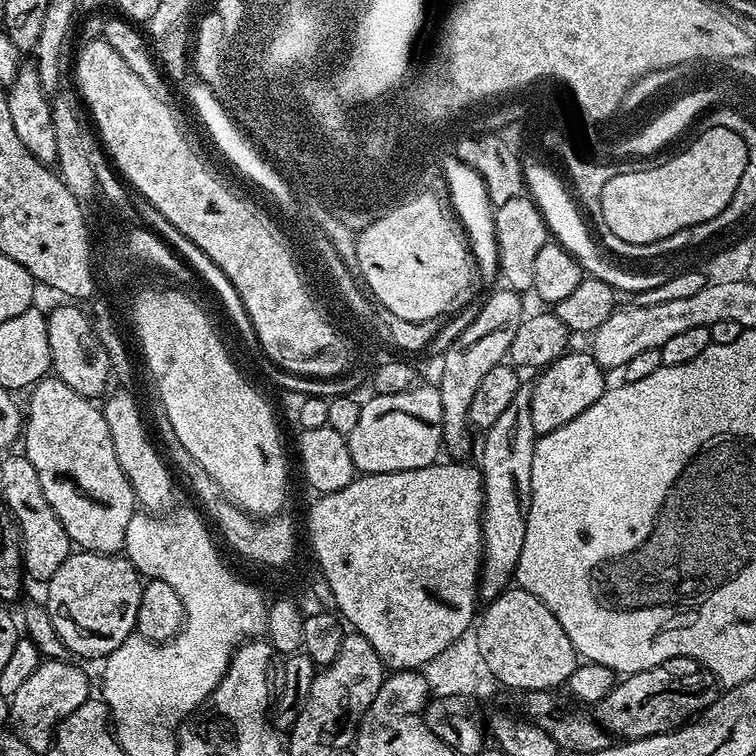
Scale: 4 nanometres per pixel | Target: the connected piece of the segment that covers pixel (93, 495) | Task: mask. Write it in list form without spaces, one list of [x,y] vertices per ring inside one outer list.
[[[45,378],[31,389],[32,397],[28,400],[28,412],[26,408],[26,423],[22,428],[22,448],[23,455],[34,466],[34,470],[38,470],[38,482],[42,486],[42,494],[46,494],[46,502],[50,502],[50,506],[54,510],[54,514],[58,514],[58,518],[62,522],[62,526],[66,530],[66,534],[72,539],[73,545],[77,549],[86,552],[106,552],[116,554],[124,547],[124,539],[126,538],[126,528],[128,527],[131,516],[137,512],[138,505],[136,503],[136,495],[130,486],[130,482],[126,478],[126,474],[122,470],[122,466],[118,462],[118,454],[114,454],[114,442],[110,438],[110,426],[106,426],[106,418],[103,411],[99,407],[96,408],[89,397],[78,394],[74,390],[70,390],[70,386],[66,386],[66,382],[55,378]]]

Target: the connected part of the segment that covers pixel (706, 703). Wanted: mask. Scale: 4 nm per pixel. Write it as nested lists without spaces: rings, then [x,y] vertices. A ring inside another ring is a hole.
[[[661,666],[642,670],[625,675],[621,684],[620,681],[613,683],[610,694],[606,694],[606,698],[602,698],[598,705],[598,719],[604,731],[613,737],[620,736],[616,738],[621,741],[650,738],[688,723],[716,701],[718,688],[711,672],[699,670],[679,676],[670,669]]]

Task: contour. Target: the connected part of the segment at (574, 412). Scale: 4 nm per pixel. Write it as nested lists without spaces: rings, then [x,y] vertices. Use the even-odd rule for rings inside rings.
[[[588,350],[565,352],[537,376],[540,377],[530,384],[530,422],[534,422],[537,437],[550,434],[550,430],[558,430],[558,426],[566,426],[566,422],[578,418],[586,406],[594,406],[594,402],[598,402],[606,391],[605,369],[600,367]]]

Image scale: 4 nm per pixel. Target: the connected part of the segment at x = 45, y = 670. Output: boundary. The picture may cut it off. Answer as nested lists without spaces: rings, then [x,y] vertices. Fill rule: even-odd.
[[[41,659],[38,670],[22,682],[22,687],[10,697],[10,720],[18,729],[19,735],[25,738],[51,733],[56,725],[61,724],[82,702],[90,699],[88,692],[88,676],[72,664],[71,659],[46,660]]]

